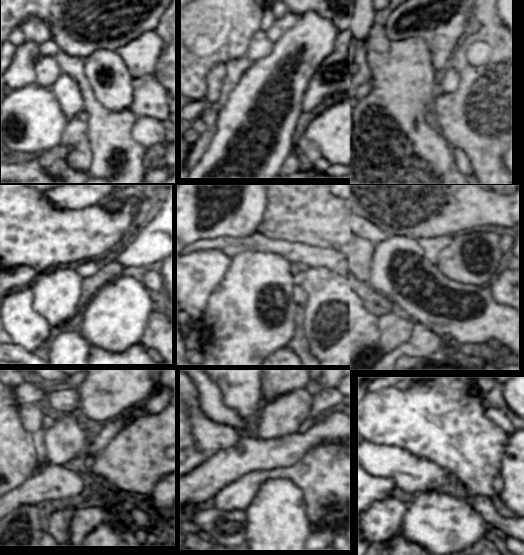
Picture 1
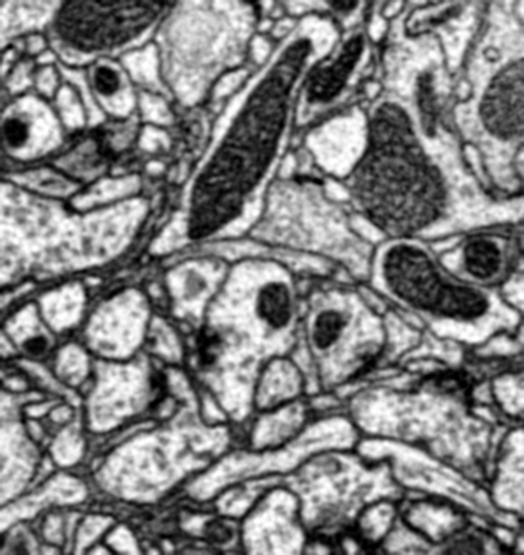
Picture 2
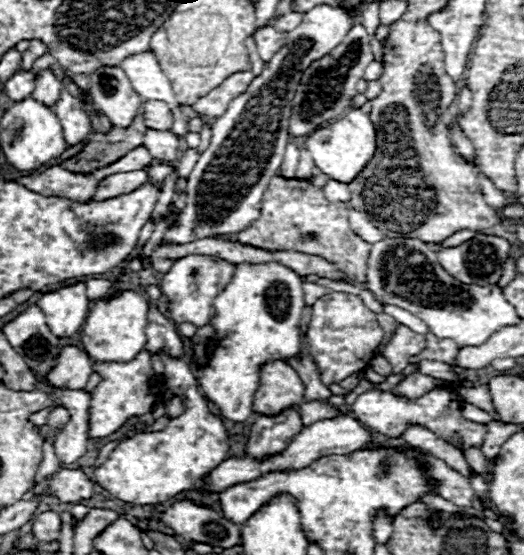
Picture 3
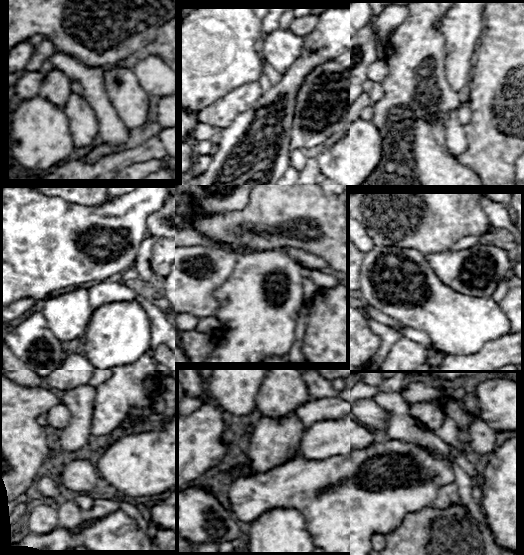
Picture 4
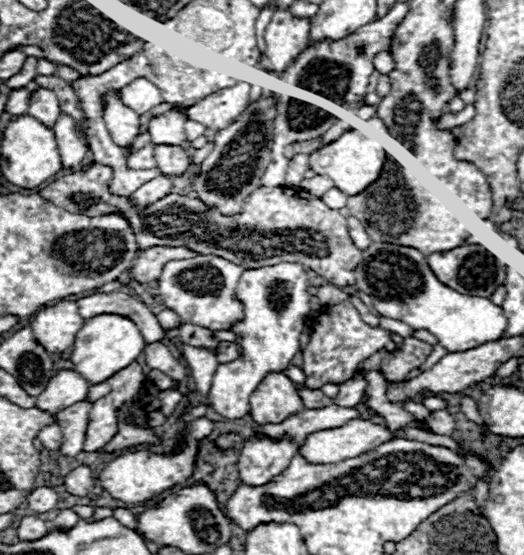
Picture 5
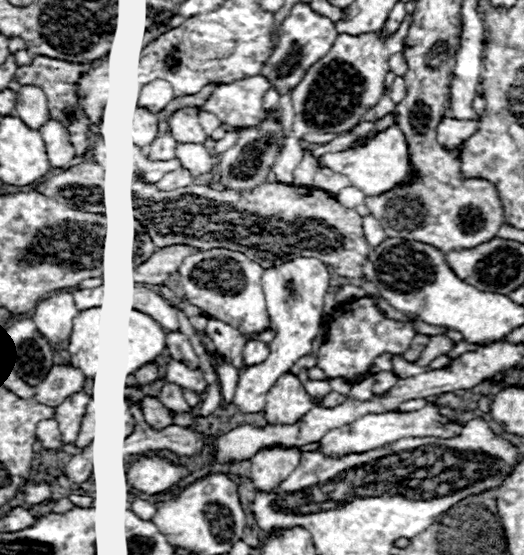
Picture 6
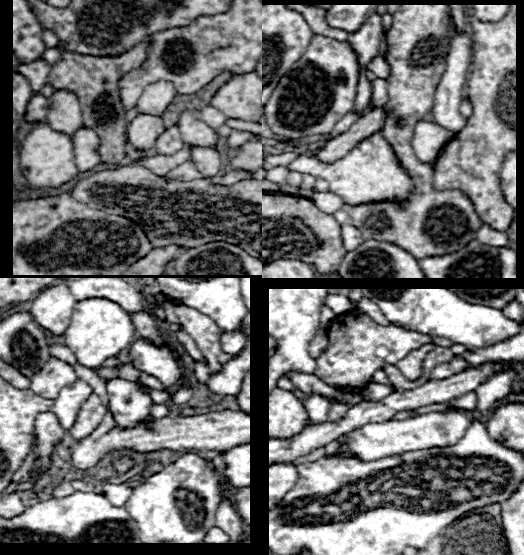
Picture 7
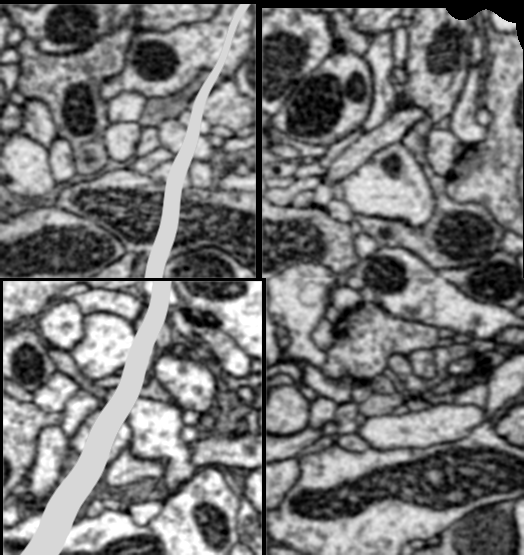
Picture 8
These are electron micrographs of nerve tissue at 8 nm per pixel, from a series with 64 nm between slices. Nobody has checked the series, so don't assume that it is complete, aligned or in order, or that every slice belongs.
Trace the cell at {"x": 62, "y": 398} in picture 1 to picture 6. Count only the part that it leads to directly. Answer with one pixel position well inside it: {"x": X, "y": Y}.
{"x": 49, "y": 435}

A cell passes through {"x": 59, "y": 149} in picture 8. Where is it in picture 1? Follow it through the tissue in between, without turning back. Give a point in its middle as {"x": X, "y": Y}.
{"x": 68, "y": 92}

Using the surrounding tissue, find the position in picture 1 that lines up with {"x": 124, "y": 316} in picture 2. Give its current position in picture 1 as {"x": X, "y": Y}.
{"x": 121, "y": 309}

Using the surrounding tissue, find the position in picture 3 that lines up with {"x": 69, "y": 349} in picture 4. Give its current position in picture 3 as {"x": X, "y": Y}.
{"x": 67, "y": 347}

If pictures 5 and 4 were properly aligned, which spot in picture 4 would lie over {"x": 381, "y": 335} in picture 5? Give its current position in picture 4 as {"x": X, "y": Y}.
{"x": 381, "y": 338}

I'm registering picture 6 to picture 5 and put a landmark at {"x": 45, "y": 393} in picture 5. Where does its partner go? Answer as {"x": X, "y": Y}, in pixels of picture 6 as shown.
{"x": 44, "y": 381}

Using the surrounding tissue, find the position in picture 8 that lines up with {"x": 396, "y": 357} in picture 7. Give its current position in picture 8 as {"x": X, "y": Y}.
{"x": 404, "y": 351}

